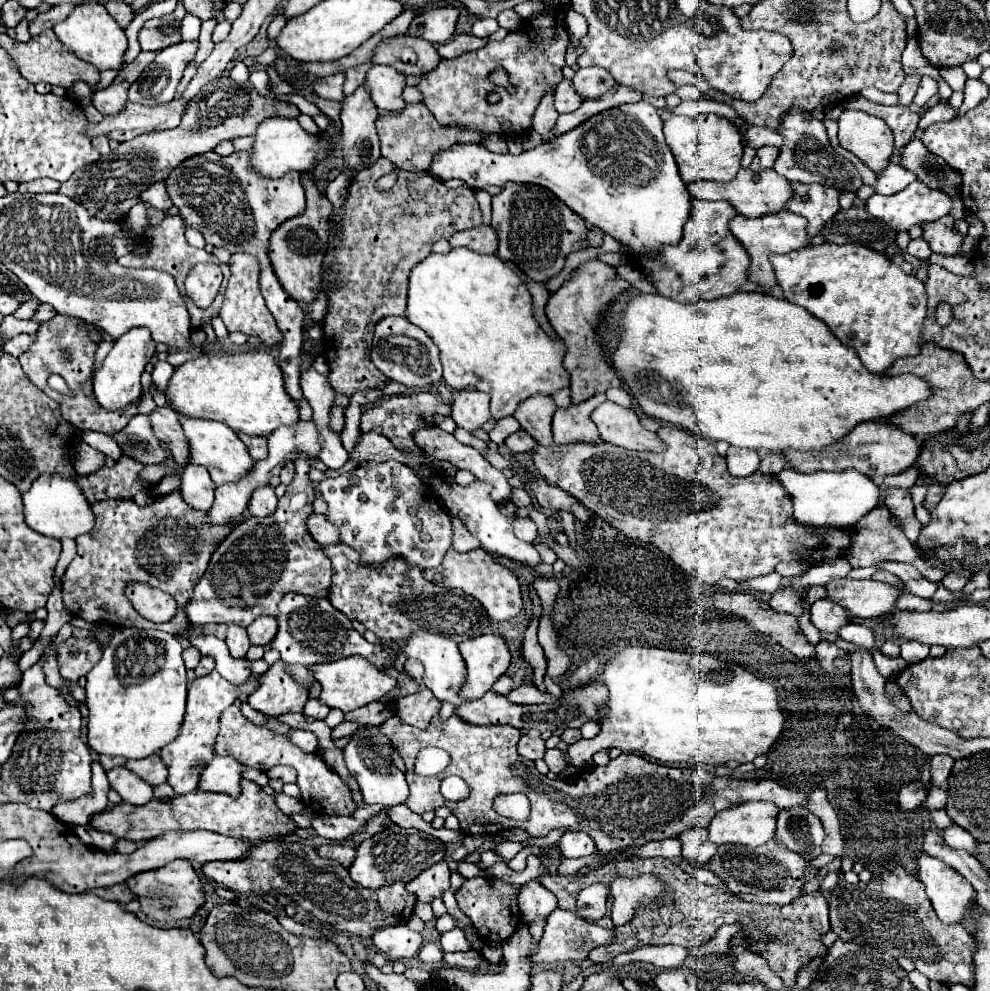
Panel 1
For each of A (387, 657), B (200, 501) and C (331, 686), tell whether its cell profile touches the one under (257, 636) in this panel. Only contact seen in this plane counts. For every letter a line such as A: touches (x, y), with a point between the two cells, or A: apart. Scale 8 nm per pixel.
A: touches (277, 631)
B: apart
C: apart

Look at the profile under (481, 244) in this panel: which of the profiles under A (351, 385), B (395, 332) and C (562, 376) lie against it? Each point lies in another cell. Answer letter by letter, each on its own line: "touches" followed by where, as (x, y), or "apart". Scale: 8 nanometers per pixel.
A: touches (465, 230)
B: apart
C: touches (474, 250)

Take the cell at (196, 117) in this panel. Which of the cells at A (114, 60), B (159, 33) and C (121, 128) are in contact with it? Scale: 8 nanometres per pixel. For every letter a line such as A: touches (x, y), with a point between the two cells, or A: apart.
A: apart
B: apart
C: touches (159, 129)

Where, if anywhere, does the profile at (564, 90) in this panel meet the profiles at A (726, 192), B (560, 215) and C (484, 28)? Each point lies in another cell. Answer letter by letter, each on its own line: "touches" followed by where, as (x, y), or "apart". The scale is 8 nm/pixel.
A: apart
B: apart
C: apart

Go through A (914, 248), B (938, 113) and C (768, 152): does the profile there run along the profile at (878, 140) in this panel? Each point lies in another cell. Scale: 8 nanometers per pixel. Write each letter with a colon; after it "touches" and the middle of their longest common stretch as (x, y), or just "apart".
A: apart
B: apart
C: apart

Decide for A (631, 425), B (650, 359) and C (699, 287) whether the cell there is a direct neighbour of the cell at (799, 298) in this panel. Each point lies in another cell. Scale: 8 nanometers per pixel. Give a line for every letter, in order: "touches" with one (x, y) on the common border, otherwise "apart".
A: apart
B: touches (835, 335)
C: apart

